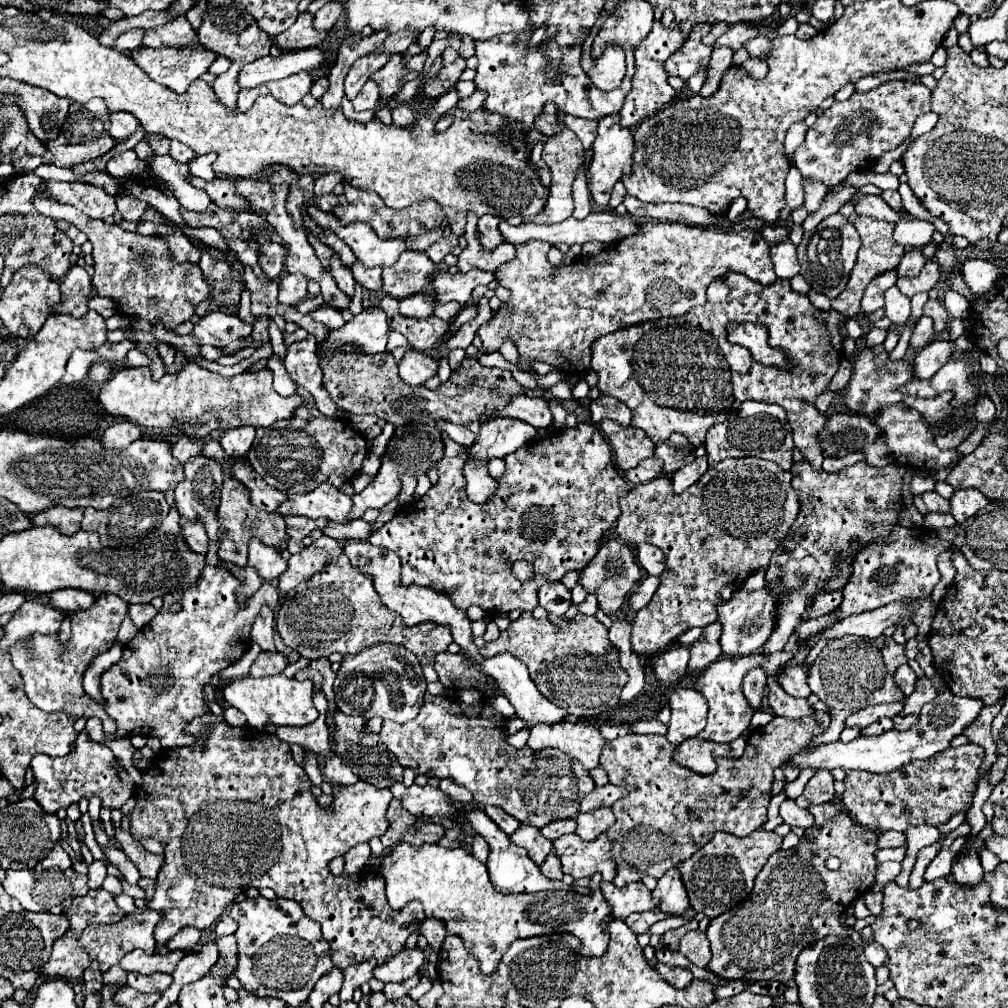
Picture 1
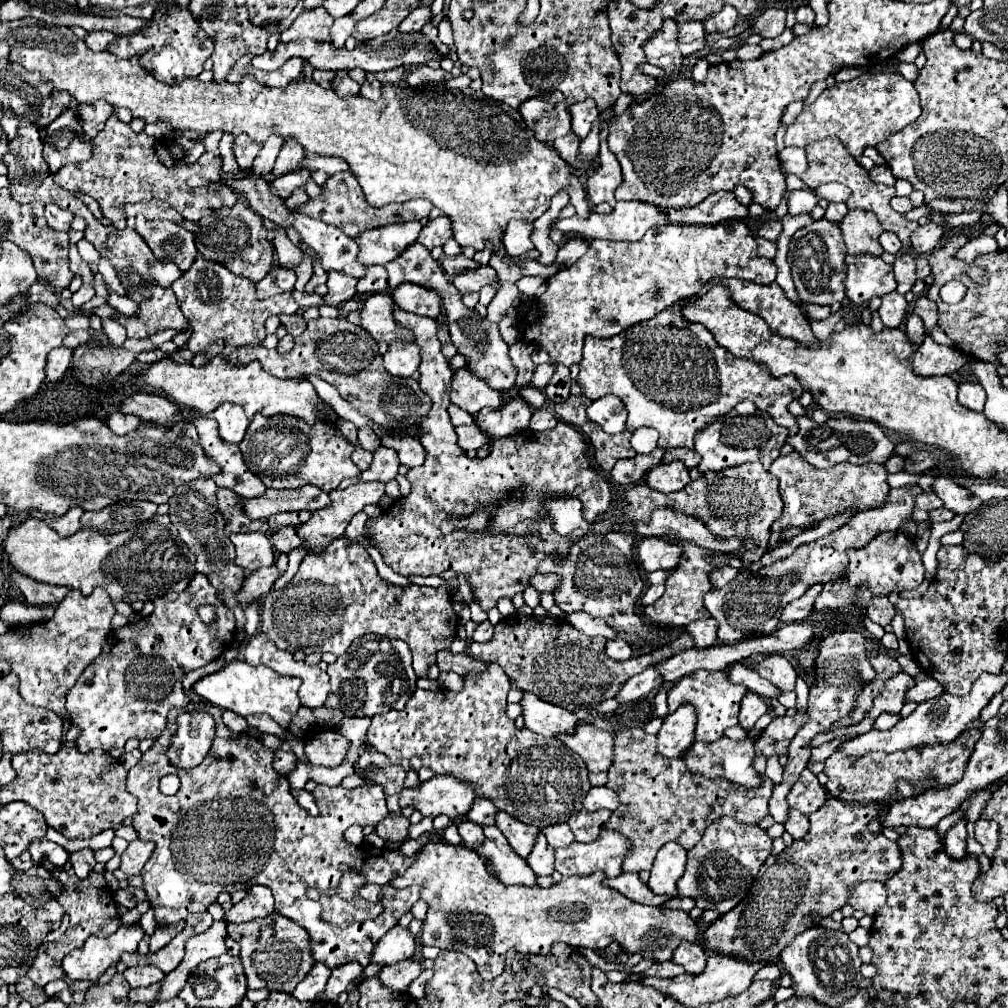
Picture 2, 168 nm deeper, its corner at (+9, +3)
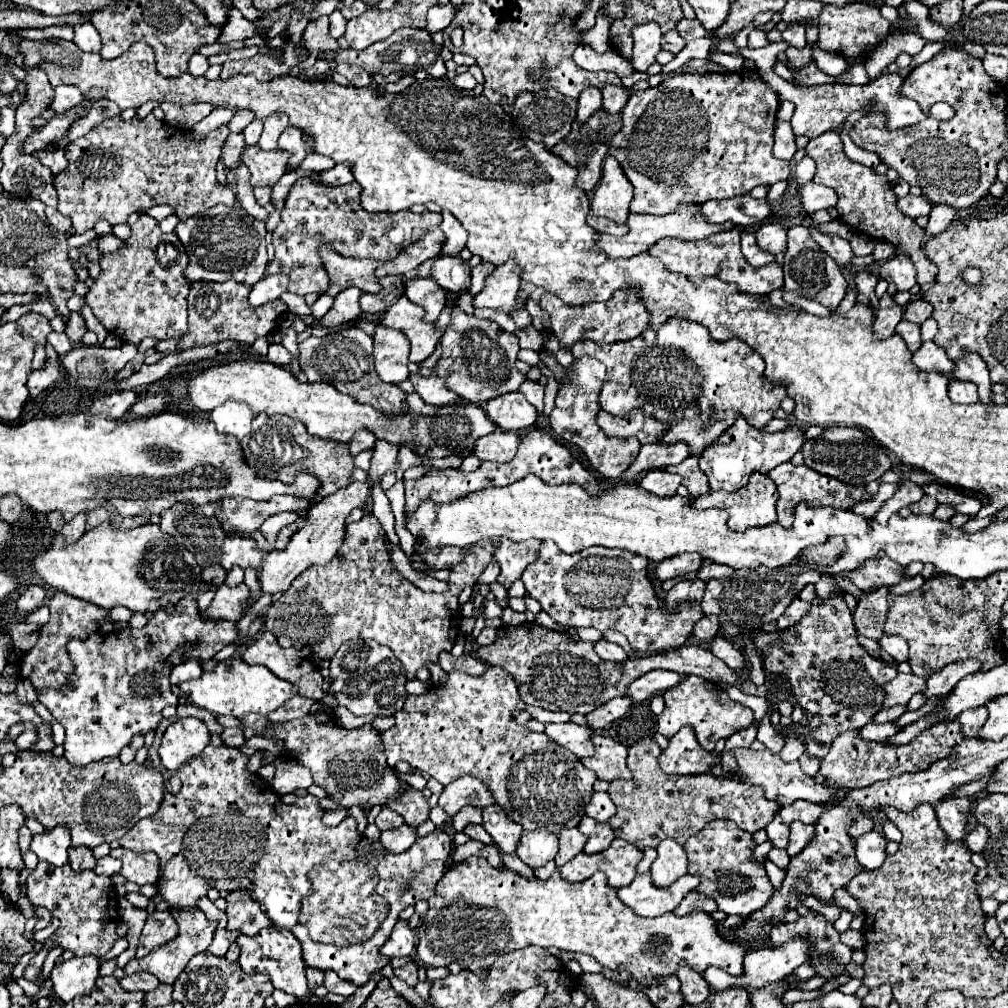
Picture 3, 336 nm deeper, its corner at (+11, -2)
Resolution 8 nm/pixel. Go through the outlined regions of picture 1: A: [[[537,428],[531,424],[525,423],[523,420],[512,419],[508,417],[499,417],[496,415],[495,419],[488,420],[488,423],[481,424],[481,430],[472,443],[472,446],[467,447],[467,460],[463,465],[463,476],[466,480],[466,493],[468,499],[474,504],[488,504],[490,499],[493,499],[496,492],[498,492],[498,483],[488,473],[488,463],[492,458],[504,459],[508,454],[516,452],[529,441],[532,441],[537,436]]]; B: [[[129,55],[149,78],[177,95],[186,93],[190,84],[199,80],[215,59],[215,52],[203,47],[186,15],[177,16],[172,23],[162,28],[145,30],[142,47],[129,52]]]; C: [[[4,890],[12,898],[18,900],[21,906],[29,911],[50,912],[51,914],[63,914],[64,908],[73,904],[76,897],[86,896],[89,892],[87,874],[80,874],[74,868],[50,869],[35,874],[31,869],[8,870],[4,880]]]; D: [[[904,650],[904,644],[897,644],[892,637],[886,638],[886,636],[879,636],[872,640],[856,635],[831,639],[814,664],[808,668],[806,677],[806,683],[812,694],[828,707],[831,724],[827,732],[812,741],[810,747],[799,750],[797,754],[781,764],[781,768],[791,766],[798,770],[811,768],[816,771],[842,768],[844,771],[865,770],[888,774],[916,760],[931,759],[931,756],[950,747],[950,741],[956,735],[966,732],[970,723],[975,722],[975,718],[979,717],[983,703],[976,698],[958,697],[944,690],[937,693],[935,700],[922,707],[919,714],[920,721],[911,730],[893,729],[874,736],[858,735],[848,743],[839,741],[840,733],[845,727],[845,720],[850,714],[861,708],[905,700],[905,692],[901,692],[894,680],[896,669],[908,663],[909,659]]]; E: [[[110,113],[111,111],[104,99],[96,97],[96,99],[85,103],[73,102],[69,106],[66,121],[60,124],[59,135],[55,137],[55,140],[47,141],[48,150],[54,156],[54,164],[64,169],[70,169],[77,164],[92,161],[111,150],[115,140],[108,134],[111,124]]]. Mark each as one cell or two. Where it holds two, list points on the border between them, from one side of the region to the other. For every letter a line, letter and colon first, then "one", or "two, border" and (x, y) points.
A: one
B: two, border (143, 46), (154, 48), (162, 46), (175, 48), (202, 47)
C: one
D: two, border (838, 741), (824, 742), (810, 747)
E: one

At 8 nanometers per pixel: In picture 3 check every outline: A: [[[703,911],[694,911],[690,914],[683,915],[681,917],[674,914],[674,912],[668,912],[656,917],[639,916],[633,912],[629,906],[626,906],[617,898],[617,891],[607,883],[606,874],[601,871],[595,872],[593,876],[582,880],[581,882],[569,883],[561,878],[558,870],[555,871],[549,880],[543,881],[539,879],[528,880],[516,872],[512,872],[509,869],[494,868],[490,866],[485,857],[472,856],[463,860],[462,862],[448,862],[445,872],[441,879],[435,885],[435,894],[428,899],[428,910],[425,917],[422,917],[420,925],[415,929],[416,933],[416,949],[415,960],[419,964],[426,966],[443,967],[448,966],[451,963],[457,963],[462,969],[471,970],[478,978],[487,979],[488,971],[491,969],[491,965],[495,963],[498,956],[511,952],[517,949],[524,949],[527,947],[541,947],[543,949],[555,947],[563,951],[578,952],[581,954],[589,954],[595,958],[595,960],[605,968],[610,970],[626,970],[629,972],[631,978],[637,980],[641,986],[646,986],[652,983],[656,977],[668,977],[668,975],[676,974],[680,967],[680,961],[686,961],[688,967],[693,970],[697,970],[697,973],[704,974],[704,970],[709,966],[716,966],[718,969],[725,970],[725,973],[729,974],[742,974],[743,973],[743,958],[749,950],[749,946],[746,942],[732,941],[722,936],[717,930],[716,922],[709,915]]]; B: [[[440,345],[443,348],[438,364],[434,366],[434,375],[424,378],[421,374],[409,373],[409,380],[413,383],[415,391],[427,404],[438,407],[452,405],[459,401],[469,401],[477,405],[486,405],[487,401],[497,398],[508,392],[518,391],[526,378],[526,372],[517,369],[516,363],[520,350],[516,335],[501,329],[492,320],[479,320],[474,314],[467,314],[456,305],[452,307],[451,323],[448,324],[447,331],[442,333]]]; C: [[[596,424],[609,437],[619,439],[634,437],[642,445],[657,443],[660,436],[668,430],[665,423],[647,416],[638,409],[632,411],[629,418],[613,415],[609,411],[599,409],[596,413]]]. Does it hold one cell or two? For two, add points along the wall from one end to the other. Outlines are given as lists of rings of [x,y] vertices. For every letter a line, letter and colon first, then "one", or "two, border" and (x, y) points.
A: one
B: two, border (434, 375), (438, 375), (462, 399)
C: one

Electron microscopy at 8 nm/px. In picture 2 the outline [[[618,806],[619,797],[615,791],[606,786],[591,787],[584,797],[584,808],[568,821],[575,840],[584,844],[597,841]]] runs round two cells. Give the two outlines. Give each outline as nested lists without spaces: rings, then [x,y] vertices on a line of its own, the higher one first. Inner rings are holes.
[[[606,786],[591,787],[591,790],[589,790],[583,800],[584,809],[591,812],[599,811],[599,809],[608,809],[612,812],[618,806],[619,797],[617,793]]]
[[[581,809],[568,821],[578,843],[592,843],[597,841],[602,831],[606,830],[606,824],[611,818],[612,812],[608,809],[599,811],[588,811]]]

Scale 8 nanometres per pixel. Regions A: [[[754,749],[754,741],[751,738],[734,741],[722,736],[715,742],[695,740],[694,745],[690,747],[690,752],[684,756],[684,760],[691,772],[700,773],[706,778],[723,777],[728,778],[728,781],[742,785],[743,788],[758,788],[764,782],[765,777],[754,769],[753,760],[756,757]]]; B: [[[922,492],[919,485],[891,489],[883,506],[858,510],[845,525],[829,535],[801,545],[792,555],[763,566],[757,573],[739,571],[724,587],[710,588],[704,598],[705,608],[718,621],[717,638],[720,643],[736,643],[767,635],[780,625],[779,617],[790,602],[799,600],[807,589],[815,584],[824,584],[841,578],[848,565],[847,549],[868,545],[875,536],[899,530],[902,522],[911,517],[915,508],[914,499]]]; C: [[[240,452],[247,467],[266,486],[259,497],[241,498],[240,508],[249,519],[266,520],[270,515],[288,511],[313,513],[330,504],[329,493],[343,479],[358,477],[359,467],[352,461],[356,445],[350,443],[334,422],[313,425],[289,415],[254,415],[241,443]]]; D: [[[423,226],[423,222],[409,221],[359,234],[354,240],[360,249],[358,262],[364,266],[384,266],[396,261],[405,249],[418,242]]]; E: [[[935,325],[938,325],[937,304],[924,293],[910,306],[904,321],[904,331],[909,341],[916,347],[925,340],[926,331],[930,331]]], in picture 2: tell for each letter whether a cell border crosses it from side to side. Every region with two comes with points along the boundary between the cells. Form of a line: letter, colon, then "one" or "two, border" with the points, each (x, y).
A: one
B: one
C: two, border (266, 488), (295, 488), (310, 483), (328, 493)
D: one
E: two, border (910, 309), (922, 321), (926, 330)

